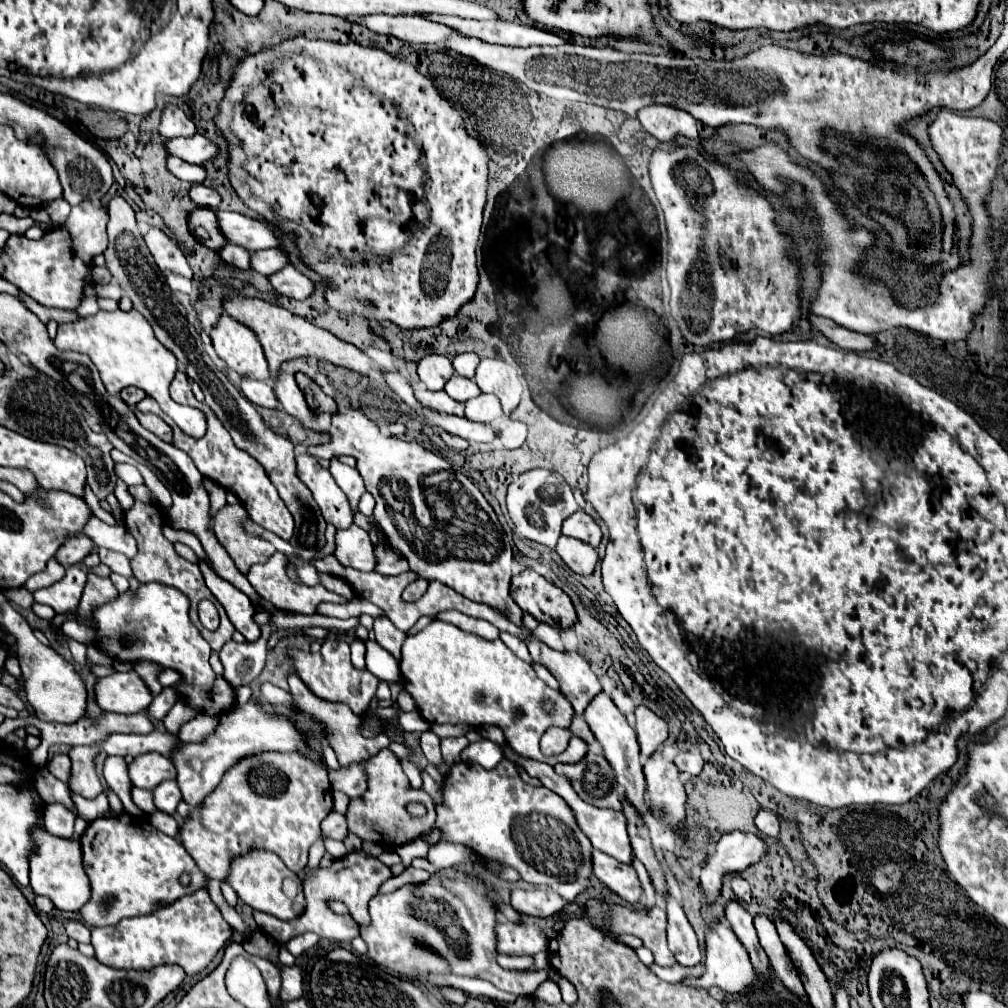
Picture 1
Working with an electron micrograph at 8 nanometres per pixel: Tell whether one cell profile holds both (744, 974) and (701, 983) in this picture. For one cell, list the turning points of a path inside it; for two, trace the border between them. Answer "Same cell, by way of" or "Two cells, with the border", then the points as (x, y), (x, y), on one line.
Same cell, by way of (711, 971)

